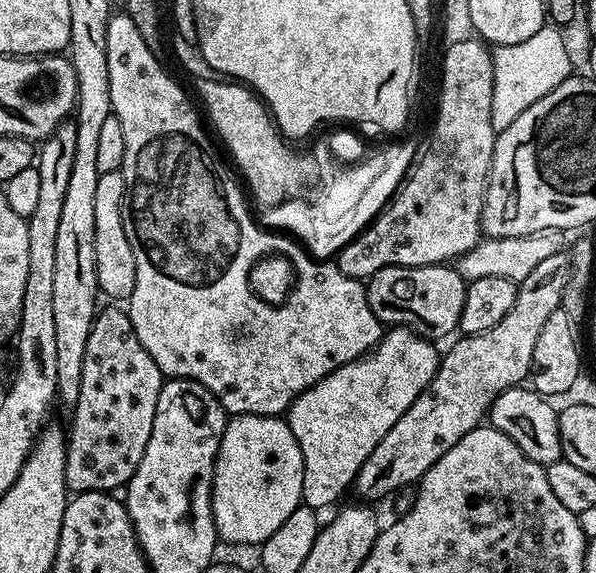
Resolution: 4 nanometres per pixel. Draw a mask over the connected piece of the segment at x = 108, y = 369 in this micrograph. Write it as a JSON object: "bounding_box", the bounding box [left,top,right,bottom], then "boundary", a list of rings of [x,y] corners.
{"bounding_box":[66,305,165,493],"boundary":[[[116,305],[99,312],[92,321],[90,337],[86,341],[86,357],[82,361],[82,377],[78,389],[78,405],[72,417],[72,433],[67,440],[66,481],[72,493],[81,491],[107,491],[116,486],[128,484],[142,453],[146,453],[146,441],[150,441],[150,429],[154,429],[154,409],[158,409],[158,393],[162,389],[165,376],[161,375],[154,357],[142,349],[138,333],[130,321],[127,310]]]}

